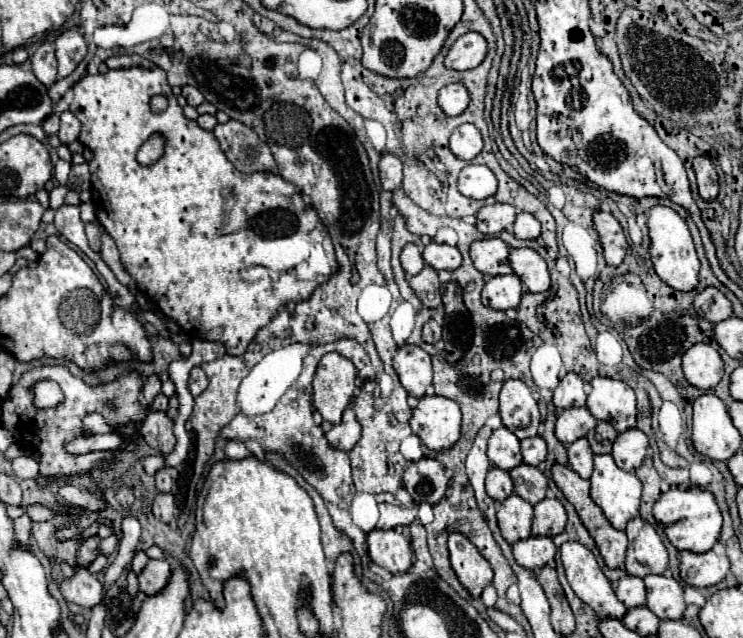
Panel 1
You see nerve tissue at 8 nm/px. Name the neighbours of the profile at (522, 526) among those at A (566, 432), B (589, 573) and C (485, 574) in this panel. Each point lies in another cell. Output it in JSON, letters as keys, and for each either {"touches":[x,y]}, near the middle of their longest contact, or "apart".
{"A":"apart","B":"apart","C":"apart"}

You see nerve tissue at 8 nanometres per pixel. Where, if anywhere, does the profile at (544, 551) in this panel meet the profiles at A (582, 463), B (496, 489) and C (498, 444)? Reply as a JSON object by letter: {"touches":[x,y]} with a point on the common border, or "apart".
{"A":"apart","B":"apart","C":"apart"}

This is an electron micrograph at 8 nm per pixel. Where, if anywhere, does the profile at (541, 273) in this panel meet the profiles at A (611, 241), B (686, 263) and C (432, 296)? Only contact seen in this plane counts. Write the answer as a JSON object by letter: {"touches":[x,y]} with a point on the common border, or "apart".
{"A":"apart","B":"apart","C":"apart"}

